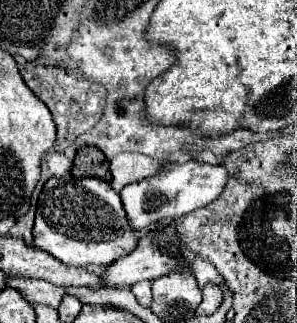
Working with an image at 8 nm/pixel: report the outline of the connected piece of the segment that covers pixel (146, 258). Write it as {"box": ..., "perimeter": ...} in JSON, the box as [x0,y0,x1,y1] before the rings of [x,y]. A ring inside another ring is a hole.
{"box":[101,245,181,287],"perimeter":[[[149,245],[145,249],[135,249],[127,257],[107,265],[101,279],[105,287],[131,287],[139,281],[153,281],[159,275],[167,275],[177,269],[181,269],[181,261],[171,259],[159,247]]]}

